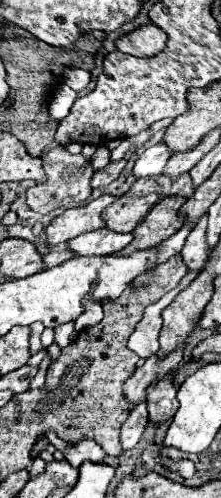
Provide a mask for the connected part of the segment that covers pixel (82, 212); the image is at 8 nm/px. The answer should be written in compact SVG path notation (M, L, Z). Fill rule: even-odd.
M103 195L99 199L93 199L87 205L65 209L45 229L45 233L47 233L45 245L59 245L67 239L81 235L81 233L89 233L89 231L103 227L105 223L103 223L101 215L103 215L105 207L111 205L111 201L113 201L111 195Z

